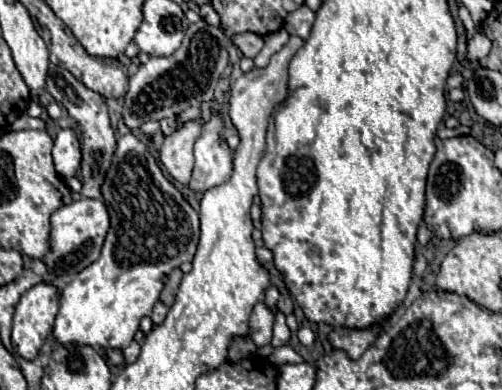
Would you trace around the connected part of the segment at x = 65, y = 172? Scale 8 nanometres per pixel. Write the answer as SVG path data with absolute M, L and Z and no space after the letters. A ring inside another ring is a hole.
M63 129L53 145L53 165L57 175L63 181L69 181L77 173L79 161L81 161L81 147L77 135L71 129Z

